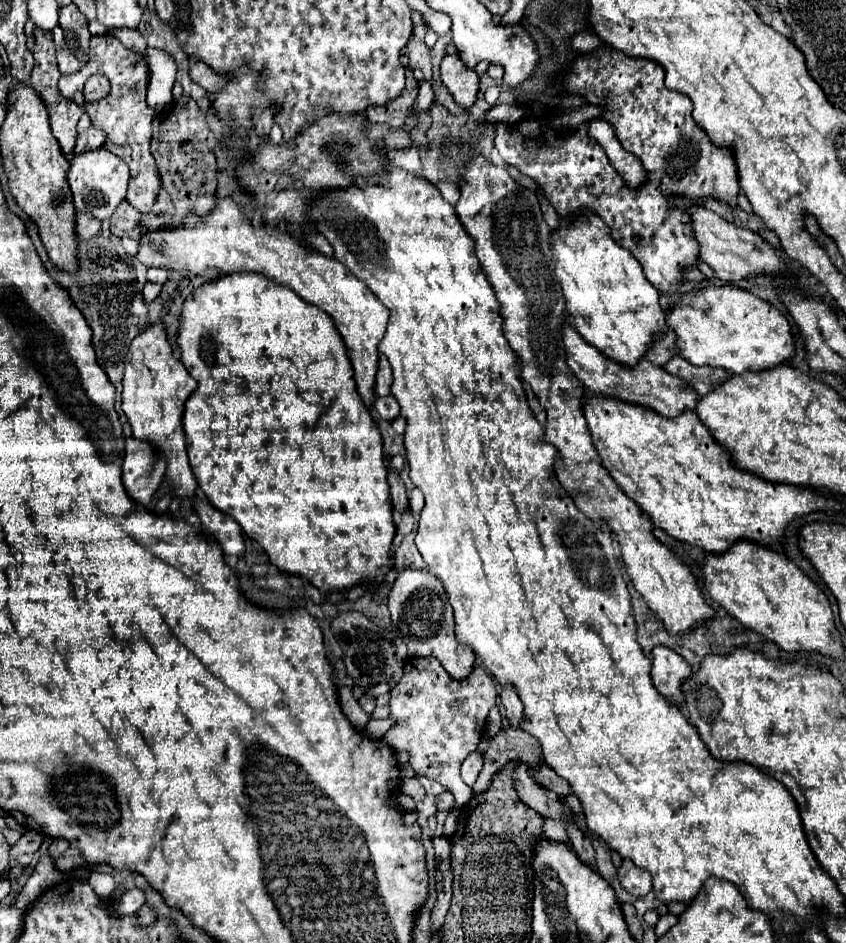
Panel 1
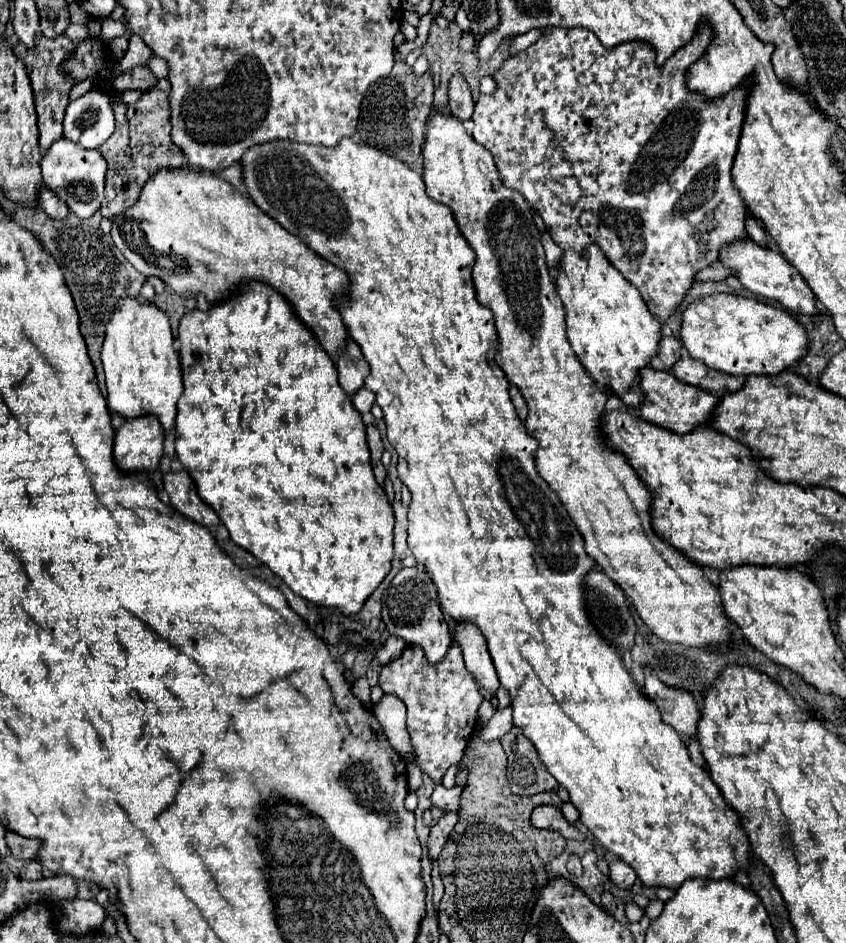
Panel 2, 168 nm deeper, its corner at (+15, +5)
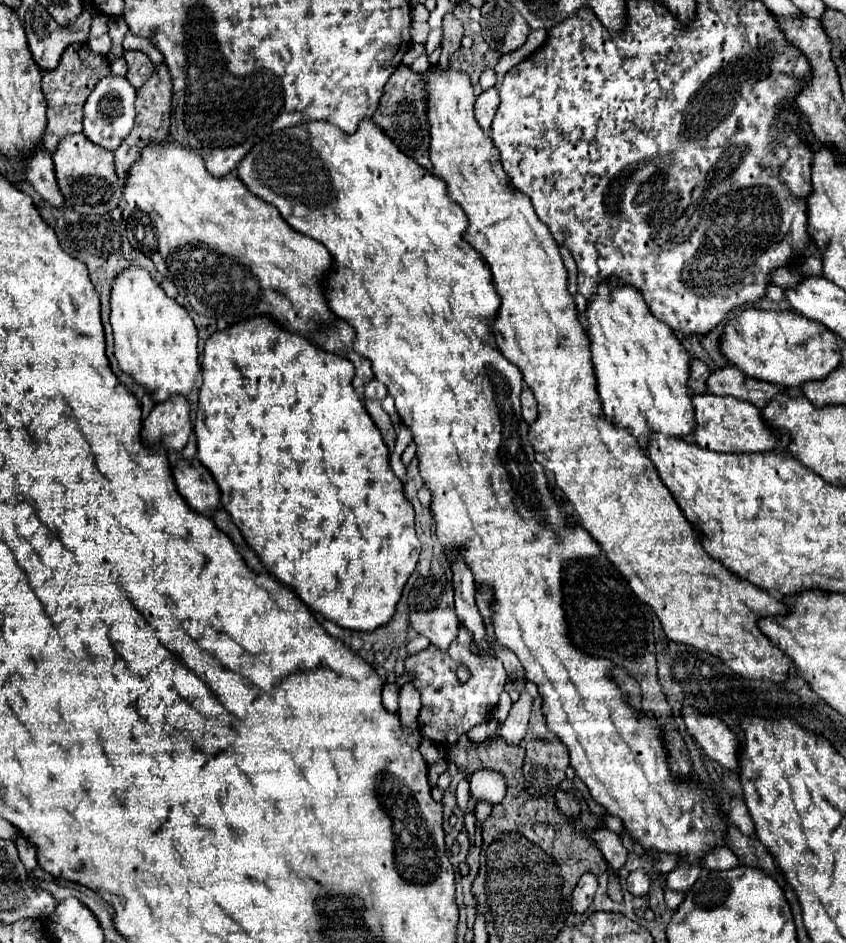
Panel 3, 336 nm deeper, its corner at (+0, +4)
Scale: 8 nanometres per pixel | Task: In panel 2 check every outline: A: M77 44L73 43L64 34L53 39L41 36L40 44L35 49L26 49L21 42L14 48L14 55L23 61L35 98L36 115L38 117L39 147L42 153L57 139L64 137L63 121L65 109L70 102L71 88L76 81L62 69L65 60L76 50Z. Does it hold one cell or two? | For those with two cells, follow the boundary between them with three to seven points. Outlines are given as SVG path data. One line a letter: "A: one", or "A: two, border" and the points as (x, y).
A: one

